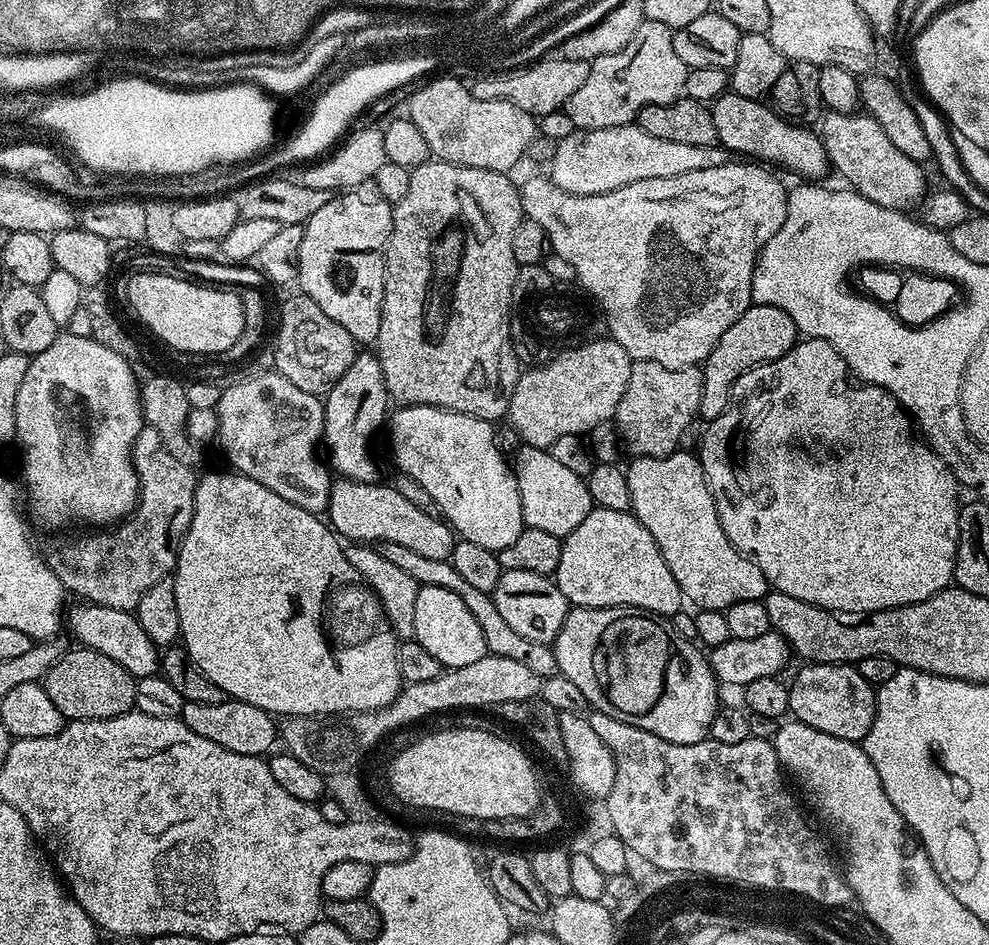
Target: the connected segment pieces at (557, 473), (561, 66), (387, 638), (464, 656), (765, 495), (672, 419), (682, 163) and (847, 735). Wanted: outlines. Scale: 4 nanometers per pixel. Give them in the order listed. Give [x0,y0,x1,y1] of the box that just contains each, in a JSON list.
[[514,446,594,538],[470,58,589,117],[174,470,402,718],[414,586,489,669],[698,339,962,612],[614,361,703,456],[550,122,730,196],[788,664,876,742]]

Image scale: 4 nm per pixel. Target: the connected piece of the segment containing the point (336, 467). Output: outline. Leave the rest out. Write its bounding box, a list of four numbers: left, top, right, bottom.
[322,351,390,484]

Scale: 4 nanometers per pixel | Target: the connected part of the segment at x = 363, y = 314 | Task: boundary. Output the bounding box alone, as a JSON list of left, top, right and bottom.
[299,194,393,346]

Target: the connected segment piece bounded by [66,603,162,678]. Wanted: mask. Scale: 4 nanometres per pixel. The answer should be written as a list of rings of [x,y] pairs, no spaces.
[[[85,603],[84,608],[76,608],[72,617],[67,617],[66,624],[72,627],[79,643],[86,648],[92,648],[98,654],[106,654],[106,658],[118,662],[122,670],[126,670],[134,677],[154,676],[160,672],[161,649],[153,640],[147,637],[142,626],[136,621],[135,615],[126,610],[103,608],[100,604]]]

